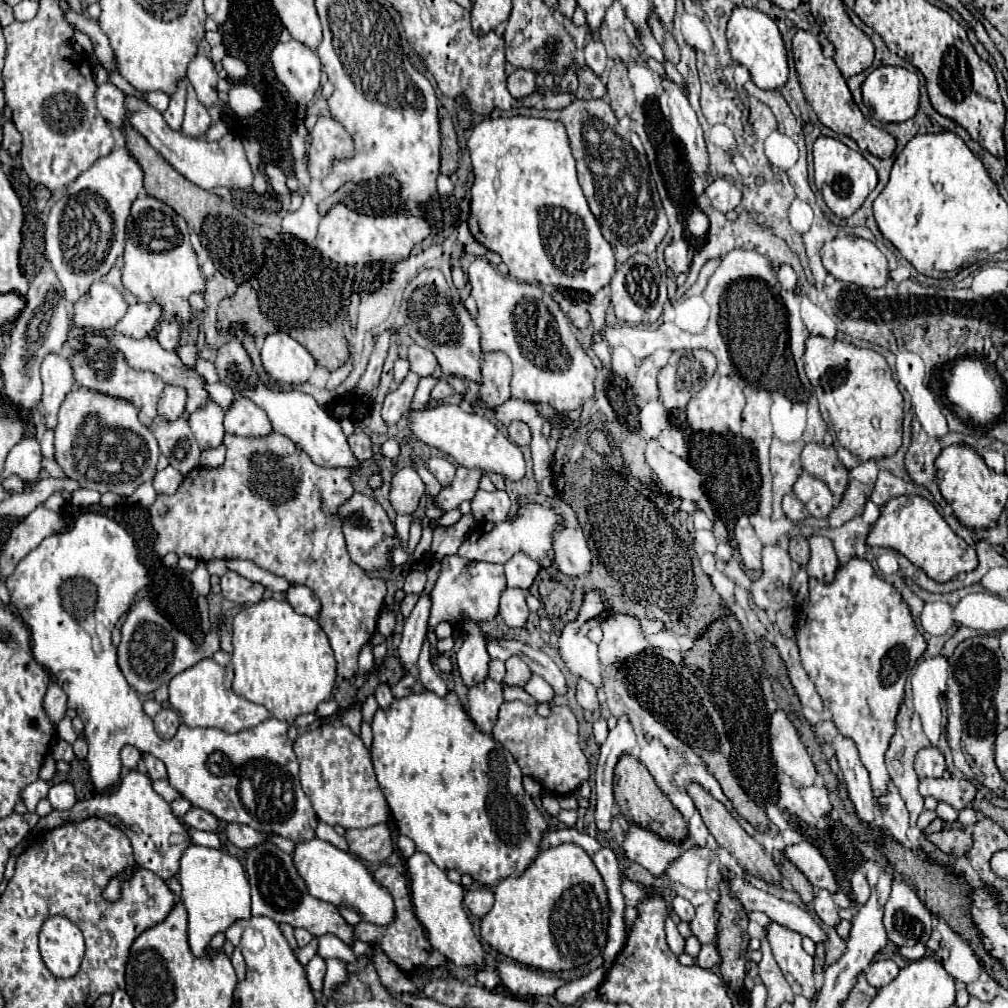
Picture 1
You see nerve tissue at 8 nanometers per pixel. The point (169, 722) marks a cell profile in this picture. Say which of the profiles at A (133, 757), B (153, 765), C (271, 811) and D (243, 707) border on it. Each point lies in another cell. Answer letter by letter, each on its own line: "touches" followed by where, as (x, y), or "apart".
A: apart
B: apart
C: touches (162, 737)
D: touches (175, 711)

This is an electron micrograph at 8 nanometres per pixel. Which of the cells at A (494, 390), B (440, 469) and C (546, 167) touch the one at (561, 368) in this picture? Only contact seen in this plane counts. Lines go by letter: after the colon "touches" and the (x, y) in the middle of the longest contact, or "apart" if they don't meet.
A: touches (511, 367)
B: apart
C: touches (526, 282)

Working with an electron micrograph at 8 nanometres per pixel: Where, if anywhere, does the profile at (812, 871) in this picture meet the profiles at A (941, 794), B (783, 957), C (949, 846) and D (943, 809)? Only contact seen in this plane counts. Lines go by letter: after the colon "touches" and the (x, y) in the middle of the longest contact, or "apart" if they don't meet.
A: apart
B: apart
C: apart
D: apart

